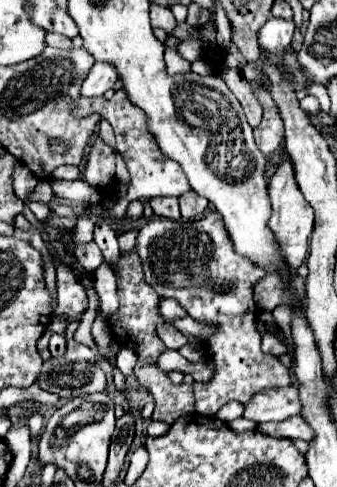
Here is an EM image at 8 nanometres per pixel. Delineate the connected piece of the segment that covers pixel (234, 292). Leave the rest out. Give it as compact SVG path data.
M217 212L201 220L149 220L139 228L135 250L141 258L147 284L161 298L175 298L191 318L215 326L215 332L205 340L205 352L215 362L215 372L209 382L193 384L197 414L213 418L231 400L245 404L263 388L291 384L289 368L275 356L261 352L257 306L251 298L251 288L265 272L233 252Z

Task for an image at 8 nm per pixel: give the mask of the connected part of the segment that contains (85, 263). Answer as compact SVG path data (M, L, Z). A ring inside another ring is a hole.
M95 242L85 244L85 248L77 248L75 256L77 256L81 268L89 270L89 272L97 270L103 264L103 254L101 254L101 250L99 250L99 246Z

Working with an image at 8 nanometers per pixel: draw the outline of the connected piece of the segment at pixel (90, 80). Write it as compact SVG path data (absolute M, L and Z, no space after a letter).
M95 62L93 68L91 68L91 72L87 74L87 78L83 80L81 94L83 96L101 96L109 88L113 88L115 82L117 82L115 68L111 68L111 64L99 64L99 62Z

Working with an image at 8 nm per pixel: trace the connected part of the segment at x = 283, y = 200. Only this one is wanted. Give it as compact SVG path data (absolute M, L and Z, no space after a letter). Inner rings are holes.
M287 154L281 156L275 174L269 180L269 198L271 198L271 206L273 206L273 214L269 218L269 228L273 230L283 260L287 262L289 270L295 274L295 270L303 264L303 260L307 258L309 252L309 236L313 232L313 208L307 204L307 200L303 198L303 194L299 192L297 184L295 184L295 168L291 168L291 162L287 160Z

